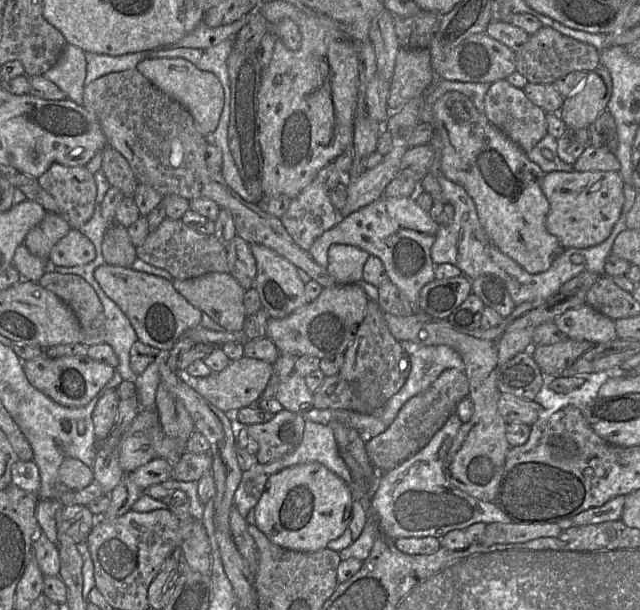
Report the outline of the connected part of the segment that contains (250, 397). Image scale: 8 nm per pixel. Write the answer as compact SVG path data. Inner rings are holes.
M244 355L240 359L231 360L227 367L219 372L211 372L204 377L187 377L187 383L221 411L234 414L241 408L258 405L271 378L272 368L272 364L269 362Z

